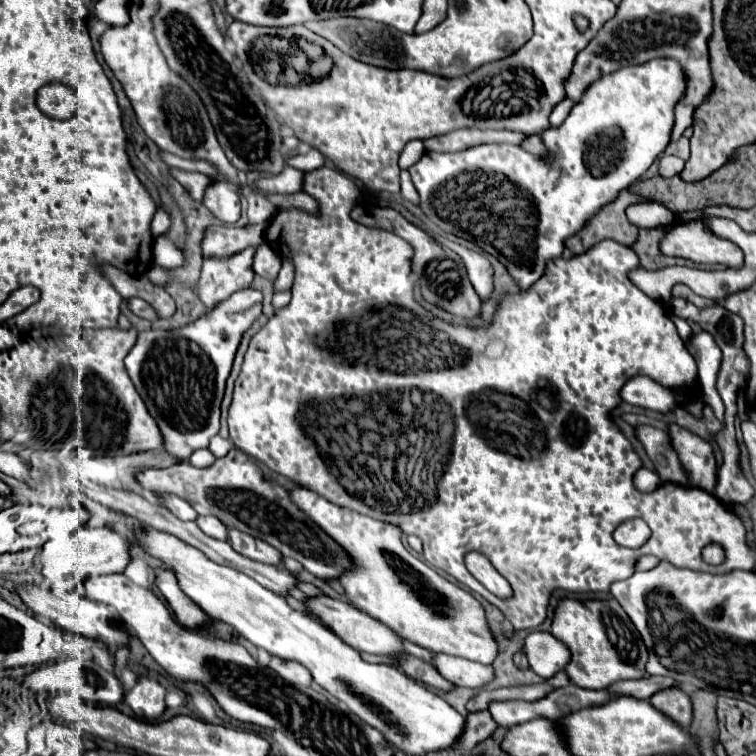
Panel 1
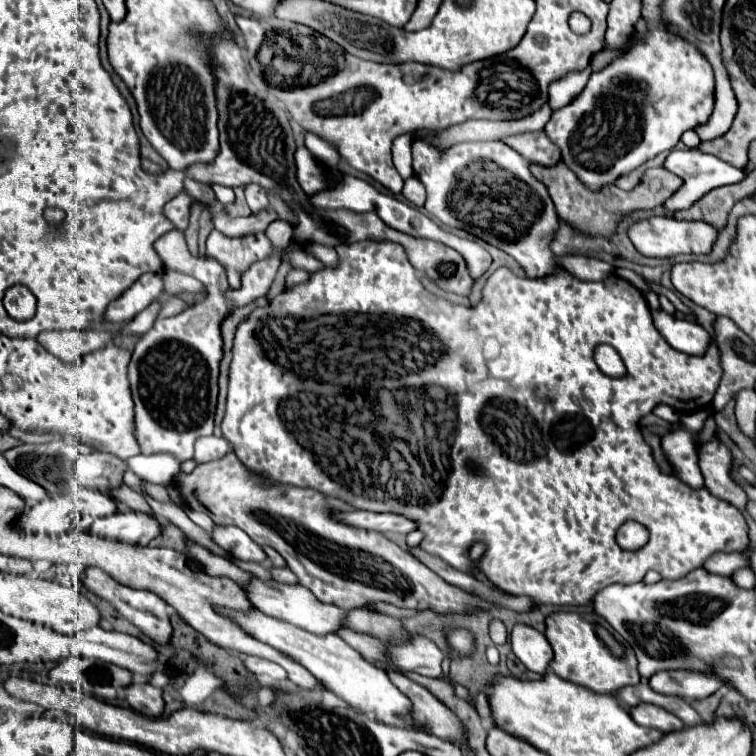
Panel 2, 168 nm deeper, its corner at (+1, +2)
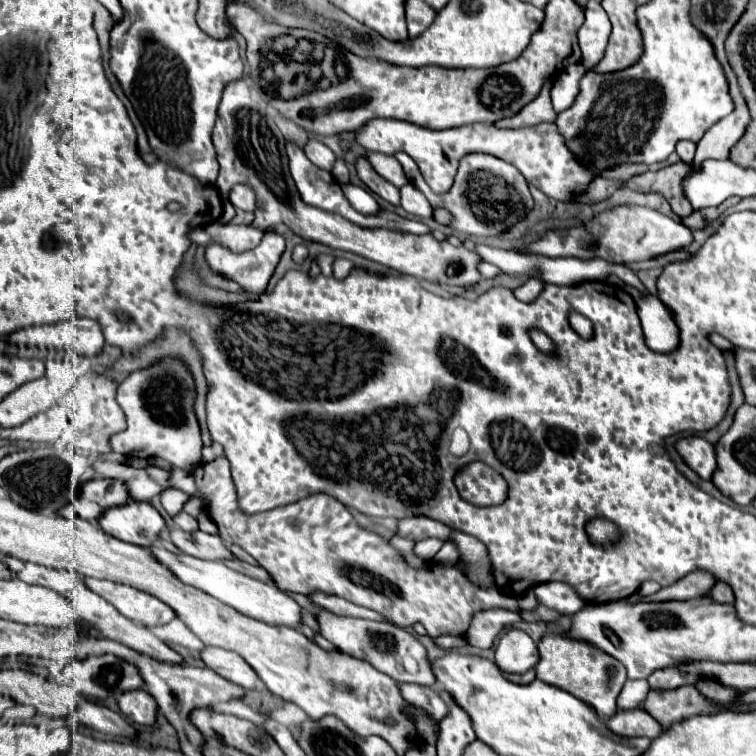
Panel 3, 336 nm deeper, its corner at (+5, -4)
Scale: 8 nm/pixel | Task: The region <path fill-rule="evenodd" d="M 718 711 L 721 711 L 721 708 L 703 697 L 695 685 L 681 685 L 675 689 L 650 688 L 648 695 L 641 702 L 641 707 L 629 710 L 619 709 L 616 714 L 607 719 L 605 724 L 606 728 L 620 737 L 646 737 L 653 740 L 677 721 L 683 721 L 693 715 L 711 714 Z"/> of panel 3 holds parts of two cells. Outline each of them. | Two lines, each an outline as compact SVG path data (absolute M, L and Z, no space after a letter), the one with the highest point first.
M681 685L675 689L650 688L641 702L641 709L653 717L663 731L693 715L721 711L719 706L703 697L695 685Z
M641 707L619 709L610 719L607 719L605 724L606 728L620 737L646 737L653 740L663 733L661 725L657 724Z

